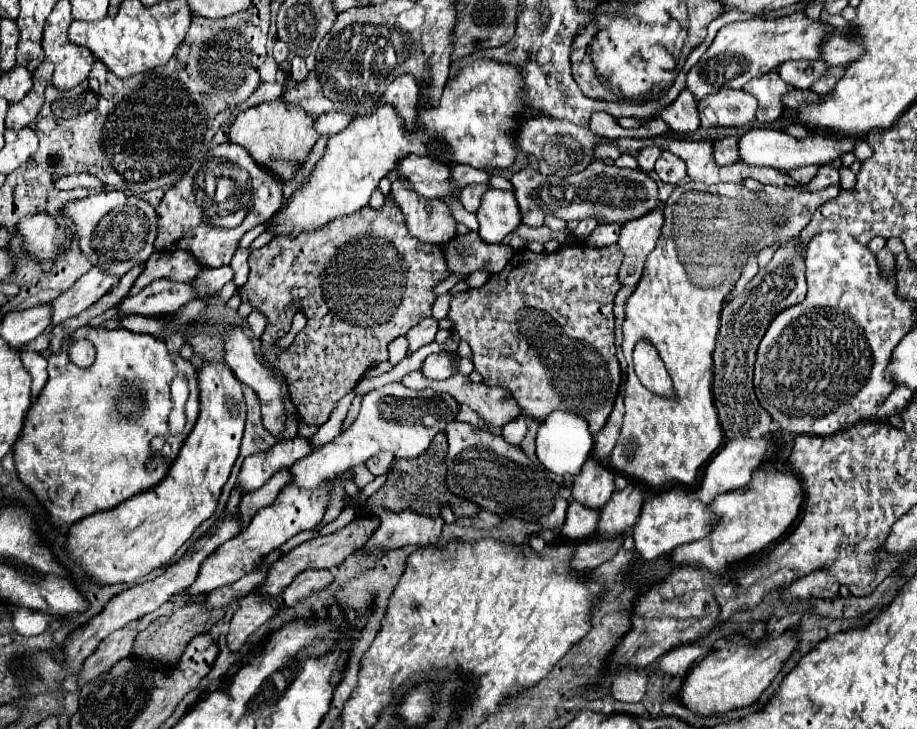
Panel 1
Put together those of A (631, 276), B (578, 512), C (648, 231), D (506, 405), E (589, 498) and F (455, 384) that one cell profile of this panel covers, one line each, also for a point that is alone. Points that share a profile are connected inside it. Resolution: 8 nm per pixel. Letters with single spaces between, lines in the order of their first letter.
A C
B
D F
E

